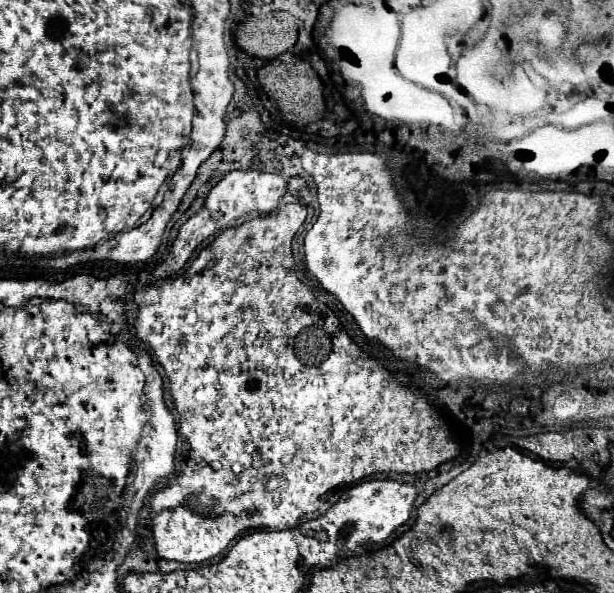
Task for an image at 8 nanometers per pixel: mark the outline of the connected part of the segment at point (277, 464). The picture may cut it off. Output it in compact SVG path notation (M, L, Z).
M284 204L278 210L270 212L268 216L260 216L240 226L226 228L222 234L214 238L210 246L198 252L198 256L192 260L186 272L162 284L158 282L158 284L152 284L152 286L146 286L134 292L132 300L138 306L138 314L134 322L136 336L152 348L158 364L164 368L170 380L170 394L180 414L182 434L188 434L188 438L200 438L200 442L204 442L204 446L212 450L212 458L216 458L216 462L248 462L248 466L252 466L252 470L244 470L242 474L228 472L228 466L222 466L220 470L210 470L210 468L208 470L186 470L178 474L176 480L168 488L162 488L152 496L152 502L150 502L152 524L154 524L152 536L154 536L154 546L156 546L158 556L164 560L200 564L204 560L210 560L222 554L238 534L250 528L284 530L284 528L294 528L302 524L304 520L321 516L338 501L338 499L331 499L330 504L330 500L324 499L327 492L336 490L336 488L350 486L366 476L380 474L380 472L410 472L410 474L428 472L458 456L458 442L452 438L450 428L438 416L438 412L428 404L428 400L424 396L414 394L408 388L402 388L378 360L366 356L352 342L348 332L340 326L336 314L326 304L318 302L316 296L310 292L310 288L296 278L294 260L292 260L292 238L304 220L306 220L304 206Z

